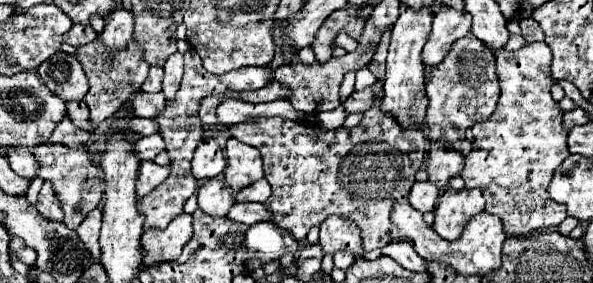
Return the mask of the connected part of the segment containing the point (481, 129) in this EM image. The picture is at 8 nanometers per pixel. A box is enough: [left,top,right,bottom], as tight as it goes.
[461,43,569,237]

